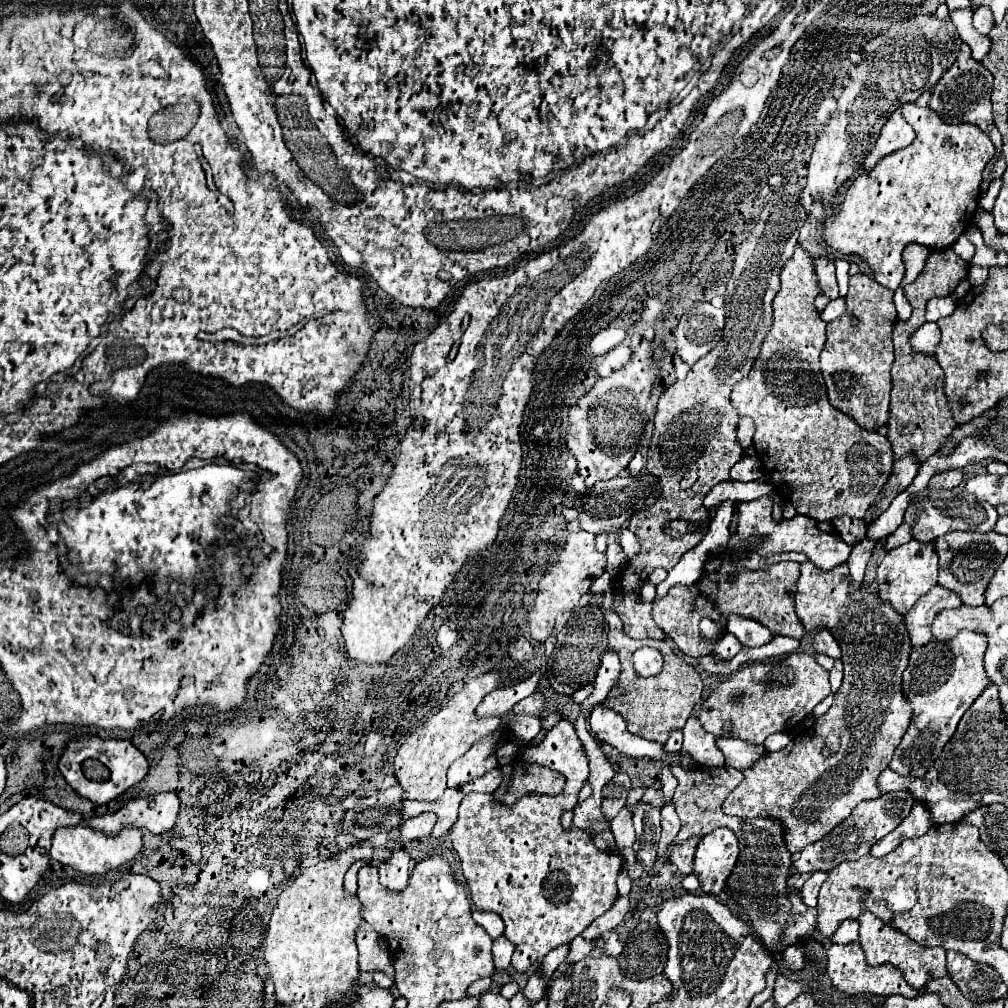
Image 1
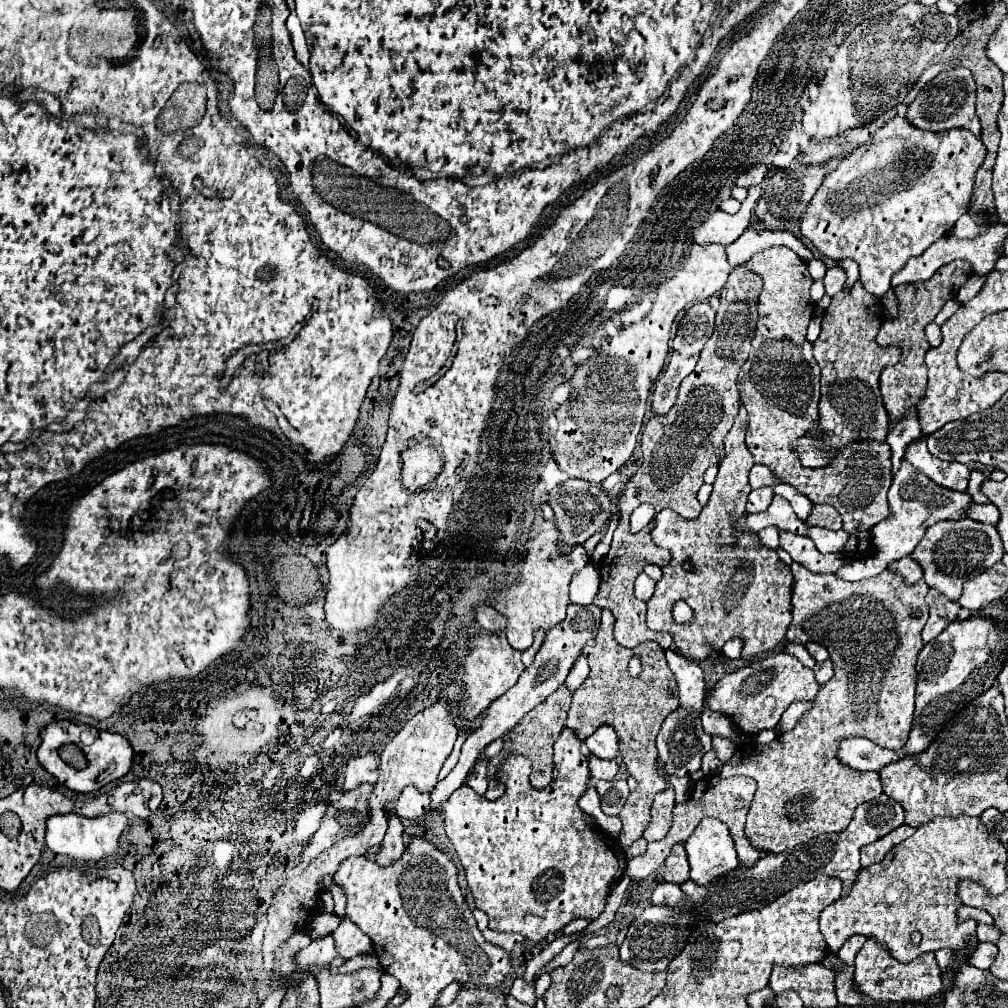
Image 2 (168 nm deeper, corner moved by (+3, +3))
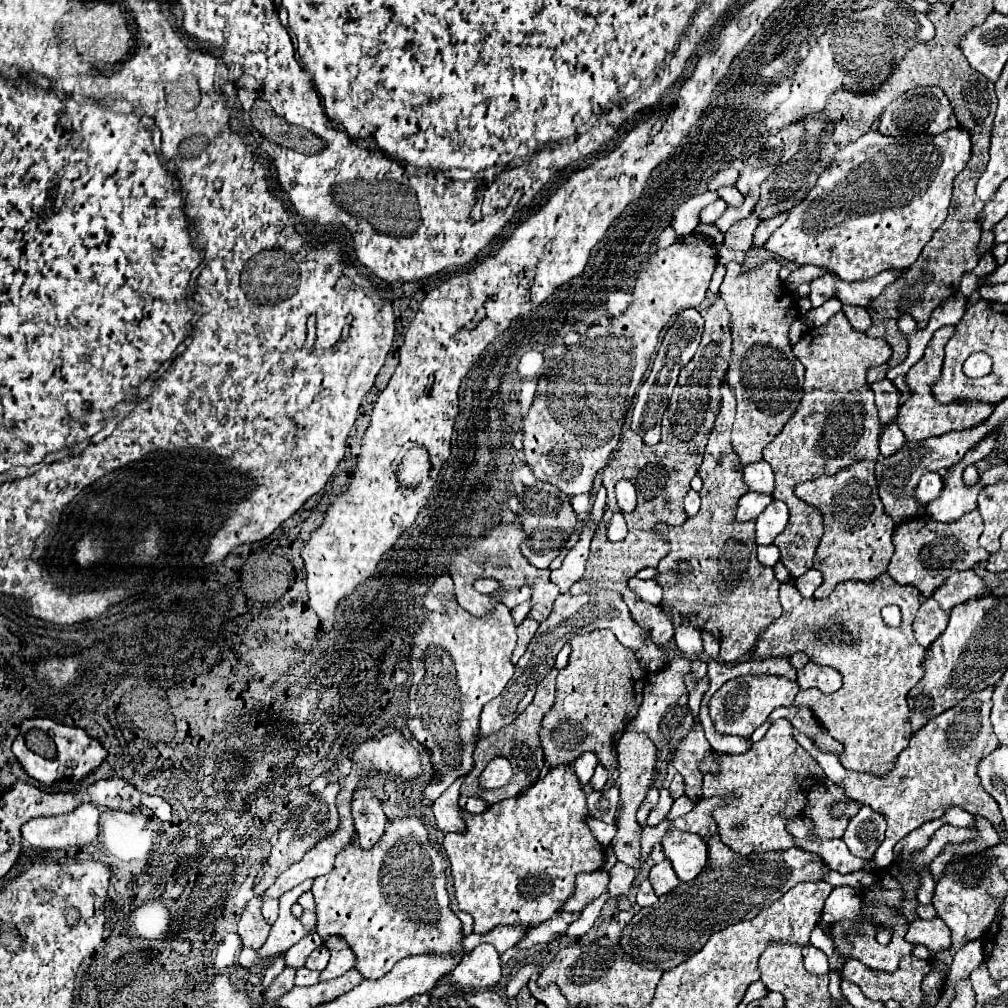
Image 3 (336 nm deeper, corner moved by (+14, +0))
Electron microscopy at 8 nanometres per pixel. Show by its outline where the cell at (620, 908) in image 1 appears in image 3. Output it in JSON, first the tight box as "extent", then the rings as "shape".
{"extent":[507,963,541,997],"shape":[[[531,963],[531,965],[521,967],[521,969],[513,975],[513,979],[507,983],[507,997],[515,997],[515,995],[519,993],[519,989],[529,983],[531,975],[533,975],[533,973],[539,973],[539,971],[541,971],[541,965],[537,965],[537,963]]]}

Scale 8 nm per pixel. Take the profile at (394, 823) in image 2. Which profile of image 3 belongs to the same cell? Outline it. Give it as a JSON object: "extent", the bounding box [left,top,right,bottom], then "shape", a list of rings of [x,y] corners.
{"extent":[353,787,387,851],"shape":[[[359,787],[353,795],[353,817],[361,849],[369,851],[385,833],[387,817],[369,787]]]}

